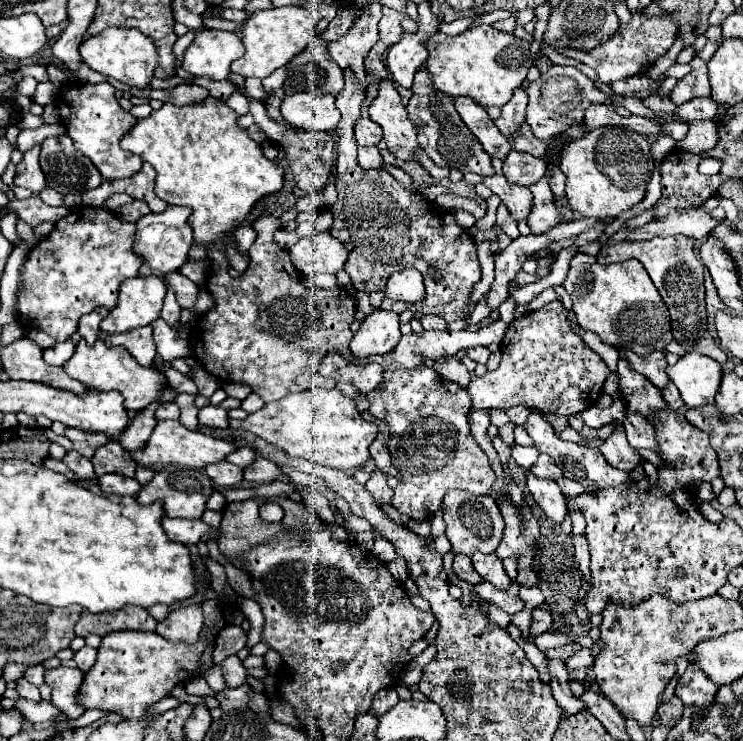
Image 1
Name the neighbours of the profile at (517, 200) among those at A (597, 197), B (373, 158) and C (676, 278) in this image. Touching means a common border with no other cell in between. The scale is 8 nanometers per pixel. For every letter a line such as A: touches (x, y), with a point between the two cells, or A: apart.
A: apart
B: apart
C: apart

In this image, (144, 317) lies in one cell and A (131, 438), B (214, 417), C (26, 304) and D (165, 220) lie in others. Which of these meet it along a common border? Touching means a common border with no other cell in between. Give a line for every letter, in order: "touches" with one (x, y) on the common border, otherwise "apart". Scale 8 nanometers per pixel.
A: apart
B: apart
C: touches (119, 288)
D: touches (150, 275)

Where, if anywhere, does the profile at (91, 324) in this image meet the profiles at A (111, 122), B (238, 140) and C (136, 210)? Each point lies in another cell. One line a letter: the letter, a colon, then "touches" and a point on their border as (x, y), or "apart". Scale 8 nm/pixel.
A: apart
B: apart
C: apart

